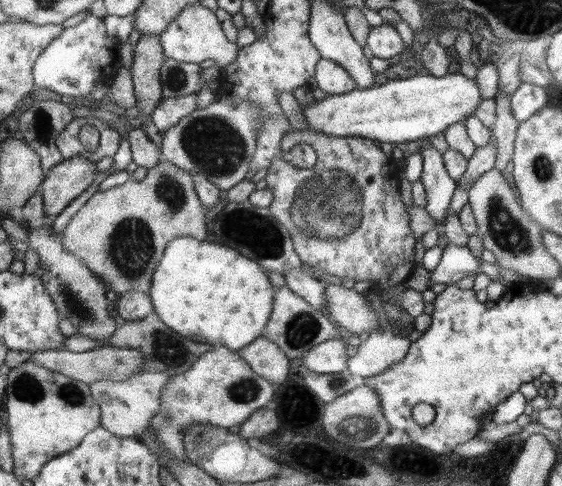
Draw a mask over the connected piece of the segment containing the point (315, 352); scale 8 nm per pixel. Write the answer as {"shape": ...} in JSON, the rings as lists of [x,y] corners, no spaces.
{"shape":[[[328,339],[314,345],[302,357],[305,370],[314,373],[338,373],[348,367],[348,343],[343,339]]]}

